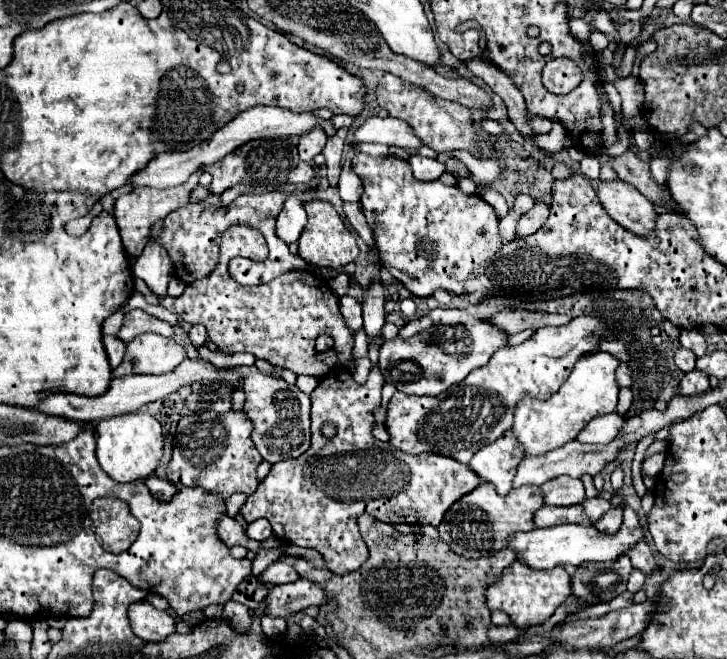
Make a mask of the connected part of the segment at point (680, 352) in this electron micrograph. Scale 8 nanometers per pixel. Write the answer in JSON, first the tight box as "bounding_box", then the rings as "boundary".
{"bounding_box":[674,346,696,372],"boundary":[[[680,346],[680,348],[676,350],[674,360],[676,360],[676,366],[678,366],[682,372],[690,372],[690,370],[694,370],[696,354],[692,354],[692,352],[688,352],[688,348],[682,348],[682,346]]]}

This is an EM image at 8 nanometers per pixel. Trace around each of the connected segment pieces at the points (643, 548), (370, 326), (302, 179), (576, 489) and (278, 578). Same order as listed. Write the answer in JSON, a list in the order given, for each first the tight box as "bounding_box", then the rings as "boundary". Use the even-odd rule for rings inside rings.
[{"bounding_box":[628,540,656,574],"boundary":[[[640,540],[632,548],[628,548],[628,558],[632,560],[632,566],[640,568],[644,574],[650,574],[656,568],[654,556],[652,556],[652,552],[644,540]]]},{"bounding_box":[364,282,386,340],"boundary":[[[372,282],[364,296],[364,330],[368,334],[368,340],[378,340],[382,338],[382,326],[386,322],[386,312],[384,312],[384,292],[380,282]]]},{"bounding_box":[288,162,316,184],"boundary":[[[298,162],[298,166],[294,168],[294,172],[288,176],[288,182],[292,184],[302,184],[310,182],[316,176],[314,166],[310,162]]]},{"bounding_box":[540,476,584,506],"boundary":[[[558,476],[540,486],[544,504],[550,506],[574,506],[584,500],[582,480],[570,476]]]},{"bounding_box":[262,562,298,584],"boundary":[[[274,562],[272,566],[268,566],[262,574],[262,582],[266,584],[284,584],[284,582],[296,582],[298,574],[294,572],[294,568],[286,562]]]}]

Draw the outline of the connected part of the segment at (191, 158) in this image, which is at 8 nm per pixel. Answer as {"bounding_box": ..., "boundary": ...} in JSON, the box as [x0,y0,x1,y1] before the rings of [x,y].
{"bounding_box":[132,106,334,188],"boundary":[[[256,106],[250,108],[248,112],[240,112],[240,116],[232,118],[228,124],[224,124],[224,128],[216,130],[208,140],[204,140],[202,144],[196,144],[194,148],[186,150],[186,152],[162,152],[158,154],[144,170],[140,170],[136,176],[132,176],[132,184],[134,186],[150,186],[150,188],[170,188],[170,186],[178,186],[184,180],[188,180],[188,176],[202,168],[202,166],[210,166],[214,162],[218,162],[220,158],[224,158],[226,154],[230,154],[232,150],[236,150],[238,146],[256,140],[256,138],[280,138],[280,136],[290,136],[290,134],[304,134],[308,130],[312,130],[314,126],[322,126],[328,136],[334,136],[334,126],[328,120],[320,120],[316,116],[312,116],[310,112],[288,112],[284,108],[276,108],[276,106]]]}

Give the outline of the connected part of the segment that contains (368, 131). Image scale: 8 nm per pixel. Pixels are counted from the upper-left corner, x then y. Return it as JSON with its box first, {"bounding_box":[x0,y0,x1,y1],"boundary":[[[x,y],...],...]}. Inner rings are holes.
{"bounding_box":[354,116,422,150],"boundary":[[[368,116],[354,132],[354,144],[362,142],[380,142],[388,146],[400,146],[404,150],[418,150],[422,146],[412,128],[404,124],[404,120],[396,120],[392,116]]]}

